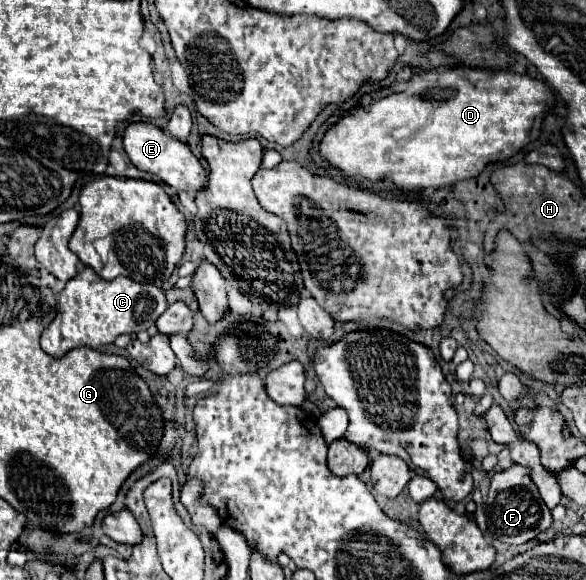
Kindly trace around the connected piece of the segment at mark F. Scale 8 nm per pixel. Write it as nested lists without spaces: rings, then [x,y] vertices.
[[[511,465],[509,469],[499,471],[491,477],[485,515],[487,515],[489,535],[507,545],[523,545],[535,539],[539,533],[543,533],[551,523],[549,507],[541,501],[539,491],[529,475],[529,469],[521,465]]]

